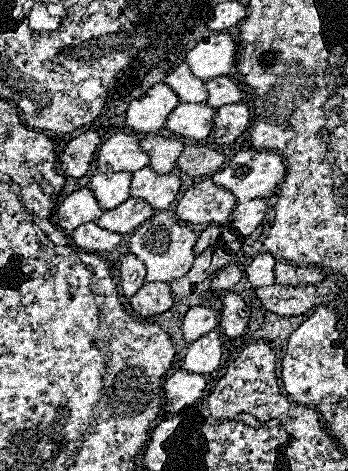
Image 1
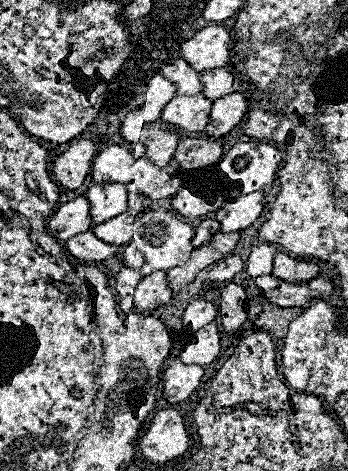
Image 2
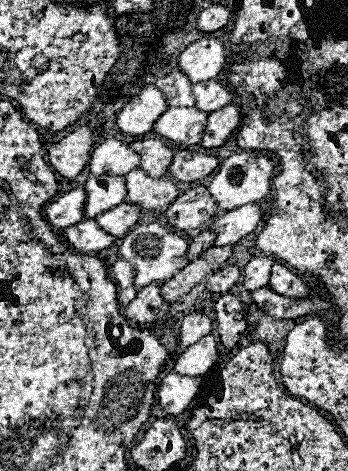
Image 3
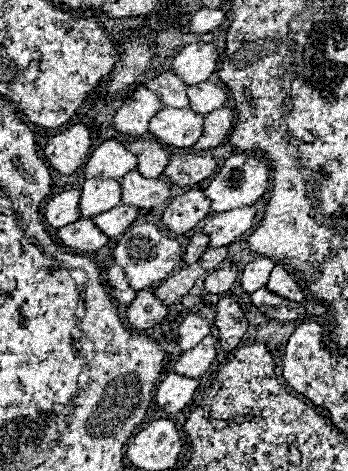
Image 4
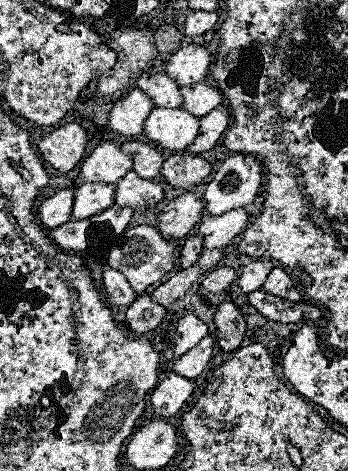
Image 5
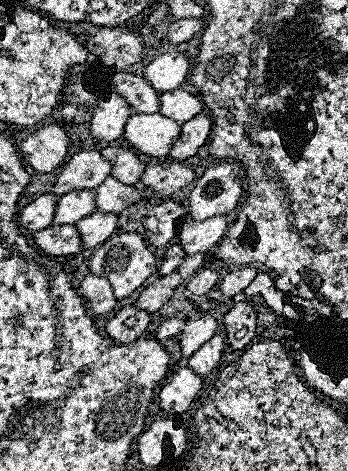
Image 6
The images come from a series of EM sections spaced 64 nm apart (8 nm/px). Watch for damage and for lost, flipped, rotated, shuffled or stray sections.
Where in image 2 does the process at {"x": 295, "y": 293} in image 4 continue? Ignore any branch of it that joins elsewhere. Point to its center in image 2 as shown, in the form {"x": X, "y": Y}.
{"x": 294, "y": 271}

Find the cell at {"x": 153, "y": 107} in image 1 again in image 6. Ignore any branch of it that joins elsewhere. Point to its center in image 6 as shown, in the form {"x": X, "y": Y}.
{"x": 110, "y": 117}

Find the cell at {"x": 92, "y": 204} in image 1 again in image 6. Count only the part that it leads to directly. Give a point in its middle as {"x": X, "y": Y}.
{"x": 41, "y": 212}

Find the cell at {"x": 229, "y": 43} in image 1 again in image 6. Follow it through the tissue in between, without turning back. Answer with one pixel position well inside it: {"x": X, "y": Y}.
{"x": 168, "y": 72}

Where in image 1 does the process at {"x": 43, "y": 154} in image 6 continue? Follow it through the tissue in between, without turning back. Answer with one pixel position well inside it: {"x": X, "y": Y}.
{"x": 75, "y": 160}

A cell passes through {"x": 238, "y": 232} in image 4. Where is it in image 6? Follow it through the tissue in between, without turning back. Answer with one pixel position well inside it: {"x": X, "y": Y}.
{"x": 200, "y": 237}

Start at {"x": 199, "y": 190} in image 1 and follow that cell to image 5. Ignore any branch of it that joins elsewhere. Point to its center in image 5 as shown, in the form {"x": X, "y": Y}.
{"x": 179, "y": 216}

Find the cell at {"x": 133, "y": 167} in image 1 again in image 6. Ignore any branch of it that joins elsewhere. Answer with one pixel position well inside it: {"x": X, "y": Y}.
{"x": 88, "y": 169}

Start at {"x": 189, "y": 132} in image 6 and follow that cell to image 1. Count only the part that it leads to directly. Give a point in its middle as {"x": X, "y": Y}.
{"x": 231, "y": 121}

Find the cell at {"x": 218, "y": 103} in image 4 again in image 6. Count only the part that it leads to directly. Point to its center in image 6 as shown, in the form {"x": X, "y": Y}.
{"x": 181, "y": 105}

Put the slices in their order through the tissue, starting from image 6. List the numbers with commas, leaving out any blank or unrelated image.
6, 5, 4, 3, 2, 1

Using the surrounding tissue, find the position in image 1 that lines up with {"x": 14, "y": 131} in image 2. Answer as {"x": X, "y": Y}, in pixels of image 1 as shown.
{"x": 15, "y": 121}

